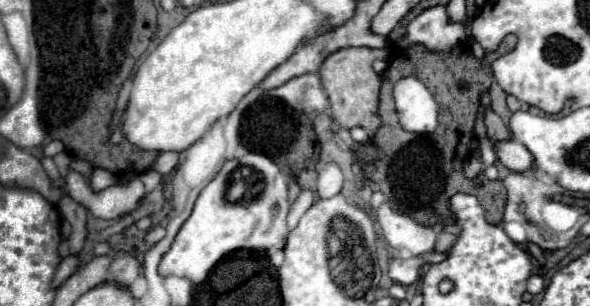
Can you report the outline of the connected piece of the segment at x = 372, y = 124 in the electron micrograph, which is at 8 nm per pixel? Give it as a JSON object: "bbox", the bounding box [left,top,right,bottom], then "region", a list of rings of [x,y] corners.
{"bbox":[320,47,388,131],"region":[[[346,47],[330,53],[320,65],[322,87],[330,99],[332,119],[342,129],[364,127],[366,131],[376,131],[380,127],[378,111],[378,91],[380,75],[372,69],[374,59],[388,59],[388,49],[370,49],[370,47]]]}

